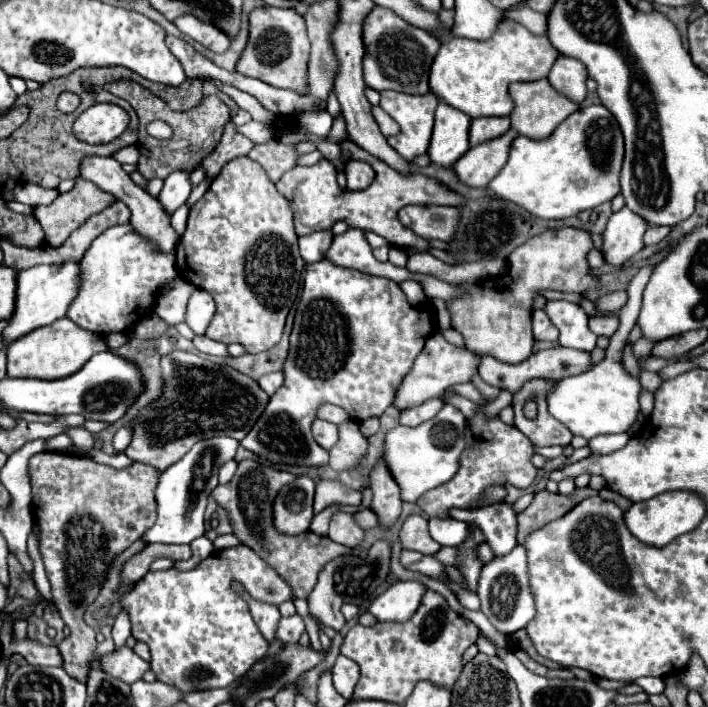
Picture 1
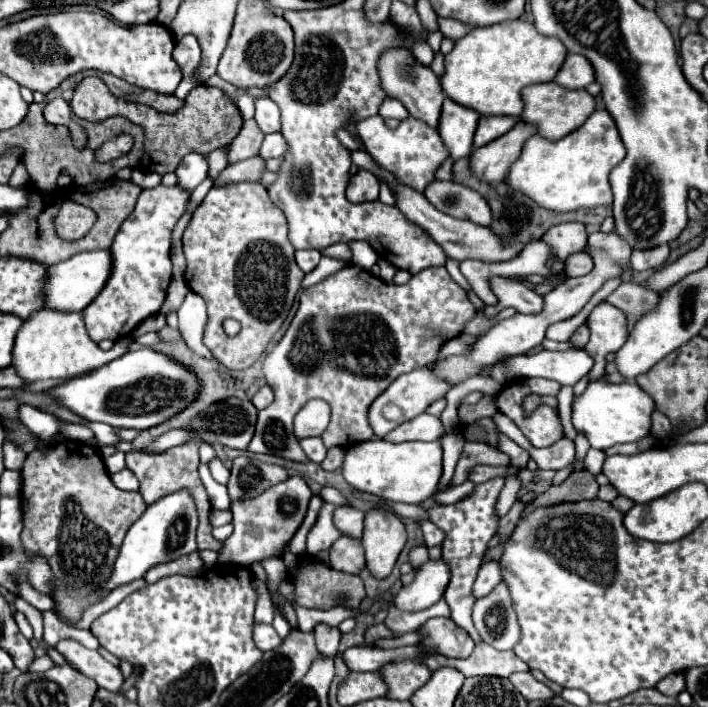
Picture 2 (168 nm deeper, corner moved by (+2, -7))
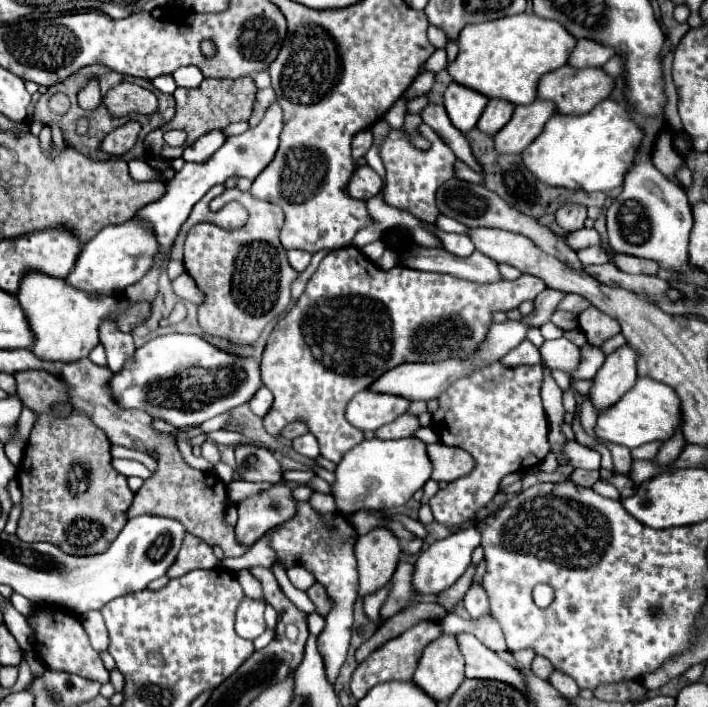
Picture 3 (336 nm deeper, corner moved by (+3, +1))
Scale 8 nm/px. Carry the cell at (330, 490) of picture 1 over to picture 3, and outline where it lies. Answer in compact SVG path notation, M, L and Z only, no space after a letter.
M260 541L260 543L254 543L246 555L236 559L224 559L222 565L230 571L240 571L250 567L270 567L274 561L276 561L274 551L270 551L270 547L264 541Z

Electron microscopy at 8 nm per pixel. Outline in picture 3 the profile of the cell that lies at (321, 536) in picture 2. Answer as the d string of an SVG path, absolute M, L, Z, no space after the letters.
M312 493L312 497L308 499L308 503L312 507L316 507L318 513L334 513L337 511L334 497L326 493Z

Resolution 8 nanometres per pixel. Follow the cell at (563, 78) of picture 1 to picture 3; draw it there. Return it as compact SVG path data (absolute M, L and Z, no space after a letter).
M578 39L576 49L570 55L568 65L572 67L602 67L616 51L612 47L606 47L602 43L594 43L590 39Z

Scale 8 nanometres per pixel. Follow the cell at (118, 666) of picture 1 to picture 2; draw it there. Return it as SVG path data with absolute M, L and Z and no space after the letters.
M65 639L59 641L55 645L55 649L59 653L65 655L65 659L77 667L81 673L85 673L87 677L91 677L99 687L105 687L109 691L119 691L125 683L123 673L119 667L115 667L113 663L105 661L97 651L85 649L83 645L79 645L73 639Z

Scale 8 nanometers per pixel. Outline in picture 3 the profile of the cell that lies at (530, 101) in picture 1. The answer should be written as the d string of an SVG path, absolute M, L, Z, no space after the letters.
M564 65L556 71L546 73L540 83L538 83L538 97L554 101L556 103L556 111L558 113L566 113L566 115L584 115L588 113L594 105L598 105L600 101L608 99L610 93L614 91L616 83L614 79L604 73L604 69L598 67L588 67L588 69L574 69L570 65Z

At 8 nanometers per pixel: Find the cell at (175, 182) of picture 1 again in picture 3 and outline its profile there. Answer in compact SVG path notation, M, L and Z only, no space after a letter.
M222 129L218 131L210 131L208 135L202 135L194 145L184 149L184 161L194 161L194 163L202 163L206 161L214 151L218 151L222 147L222 143L226 141L226 135Z

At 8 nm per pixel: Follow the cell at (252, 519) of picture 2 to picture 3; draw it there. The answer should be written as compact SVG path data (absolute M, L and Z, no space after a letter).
M276 485L250 497L238 505L236 537L244 545L252 545L262 537L262 533L274 529L276 525L288 521L294 515L296 501L286 485Z

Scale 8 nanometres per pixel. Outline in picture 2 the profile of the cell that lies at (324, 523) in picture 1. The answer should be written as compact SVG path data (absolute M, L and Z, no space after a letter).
M337 507L333 513L333 523L339 531L343 531L343 535L347 537L361 537L363 533L363 519L365 513L355 509L355 507Z

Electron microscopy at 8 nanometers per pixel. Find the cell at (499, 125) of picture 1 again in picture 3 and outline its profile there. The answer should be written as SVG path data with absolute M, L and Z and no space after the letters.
M490 99L480 121L478 121L478 129L488 133L488 135L496 135L512 117L514 113L514 105L510 101L504 99Z

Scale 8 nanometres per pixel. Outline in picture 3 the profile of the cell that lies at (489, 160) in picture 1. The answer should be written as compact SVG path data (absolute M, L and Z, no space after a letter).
M536 99L530 105L518 105L510 123L494 135L498 153L522 153L544 129L546 121L556 113L552 101Z

